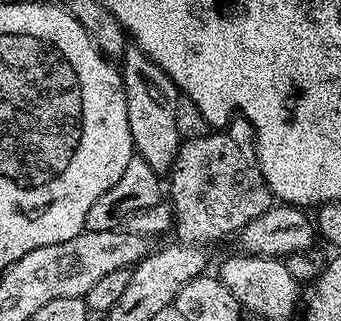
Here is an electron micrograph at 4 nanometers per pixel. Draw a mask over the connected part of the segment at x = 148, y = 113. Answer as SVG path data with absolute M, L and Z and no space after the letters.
M136 46L126 47L119 64L121 85L125 87L125 97L127 98L127 122L131 126L131 138L136 155L142 156L147 162L147 166L151 166L151 170L155 170L159 174L168 173L169 169L173 167L177 149L183 143L181 136L175 130L175 102L179 95L177 88L170 76L146 52L142 52Z

